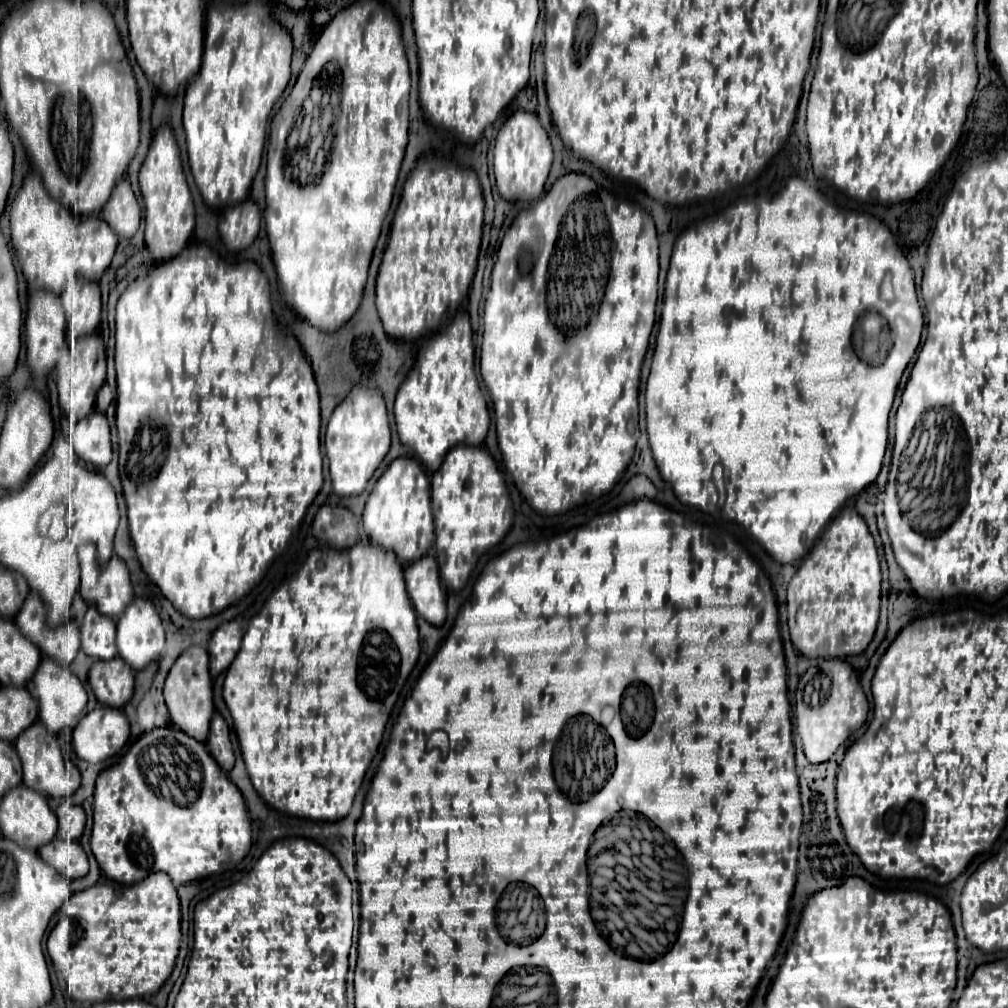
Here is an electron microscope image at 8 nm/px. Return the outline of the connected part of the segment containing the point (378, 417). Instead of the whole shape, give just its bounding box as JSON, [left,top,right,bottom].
[326,385,390,497]

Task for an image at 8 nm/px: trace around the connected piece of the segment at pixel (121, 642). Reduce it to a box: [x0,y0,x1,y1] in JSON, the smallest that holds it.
[118,599,164,671]

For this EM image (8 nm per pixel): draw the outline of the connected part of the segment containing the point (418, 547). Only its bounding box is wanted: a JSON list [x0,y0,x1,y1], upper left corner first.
[362,457,434,565]

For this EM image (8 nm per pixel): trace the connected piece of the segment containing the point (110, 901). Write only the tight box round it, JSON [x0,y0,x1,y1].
[48,873,180,1003]

